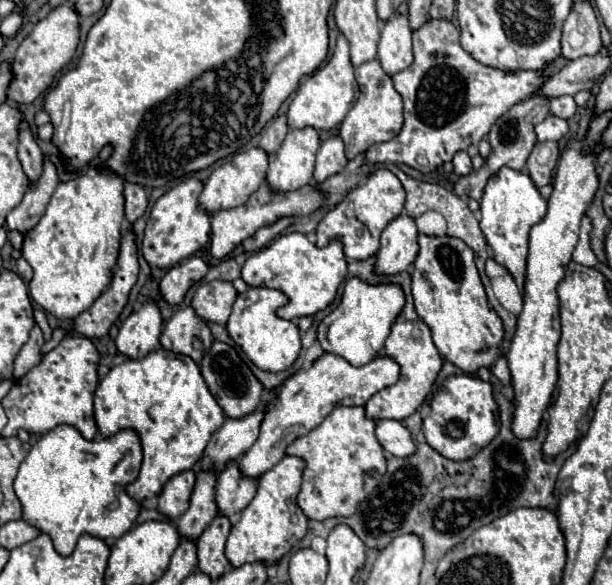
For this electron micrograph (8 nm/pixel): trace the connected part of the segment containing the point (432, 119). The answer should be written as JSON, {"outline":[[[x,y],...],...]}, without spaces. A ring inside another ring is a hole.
{"outline":[[[429,19],[421,29],[417,29],[413,33],[413,57],[413,63],[405,71],[399,71],[391,77],[395,91],[403,99],[405,123],[391,141],[377,143],[367,151],[369,163],[403,163],[421,173],[431,173],[445,161],[451,161],[457,151],[477,145],[489,133],[497,117],[509,111],[515,103],[535,95],[547,79],[543,71],[501,71],[479,63],[459,45],[459,29],[451,21]]]}

